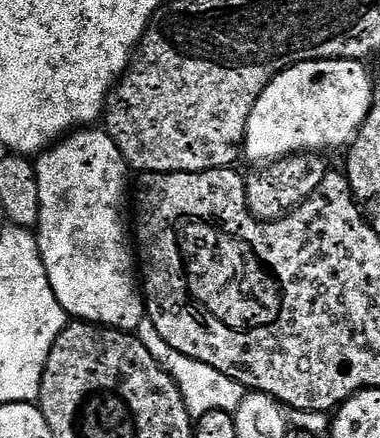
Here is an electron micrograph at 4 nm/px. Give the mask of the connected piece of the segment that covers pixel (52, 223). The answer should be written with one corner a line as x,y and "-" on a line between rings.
98,129
75,130
43,151
34,163
34,176
40,195
40,217
36,228
40,257
44,261
44,269
48,269
52,293
56,293
56,301
60,301
67,316
80,319
83,323
134,333
146,314
146,305
136,274
132,235
126,232
126,223
122,220
128,168
119,140
94,130

